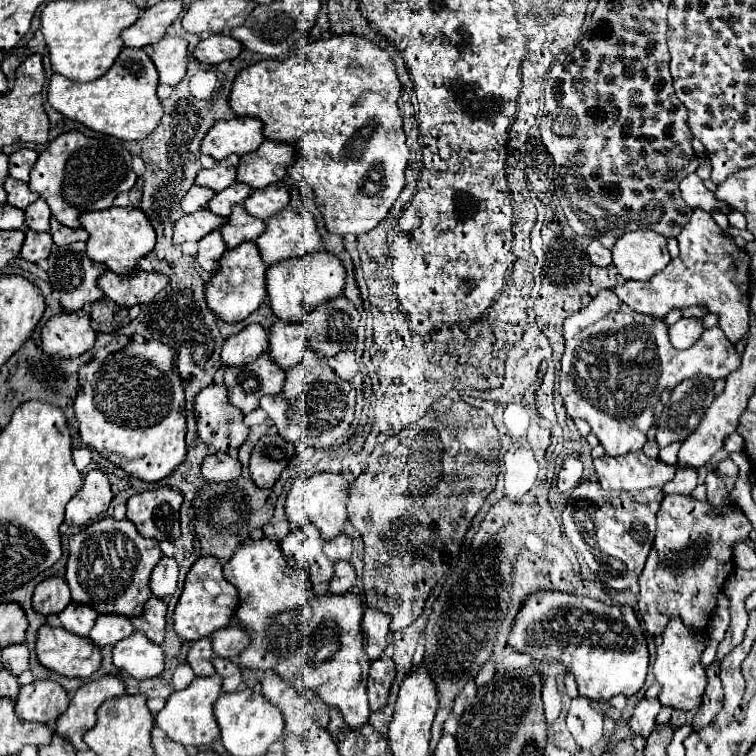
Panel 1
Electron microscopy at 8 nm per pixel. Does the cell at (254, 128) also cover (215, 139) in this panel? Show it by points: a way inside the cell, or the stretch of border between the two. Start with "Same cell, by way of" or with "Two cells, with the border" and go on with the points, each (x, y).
Same cell, by way of (234, 137)

